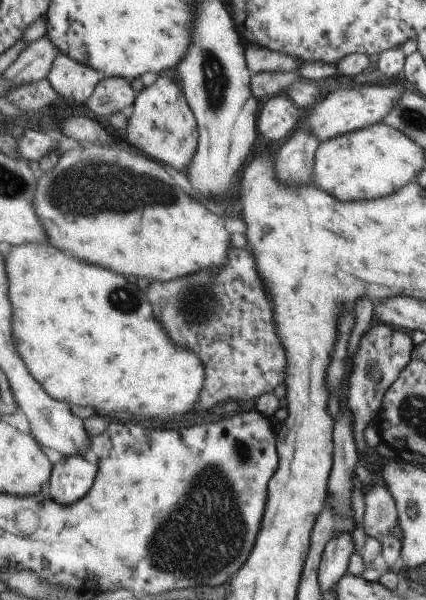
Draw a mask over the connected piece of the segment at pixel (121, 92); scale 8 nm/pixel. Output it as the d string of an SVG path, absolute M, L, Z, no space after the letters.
M105 77L97 84L87 104L83 104L82 108L87 107L95 116L108 118L115 112L123 112L125 108L129 108L136 98L135 94L137 92L129 86L125 78Z

